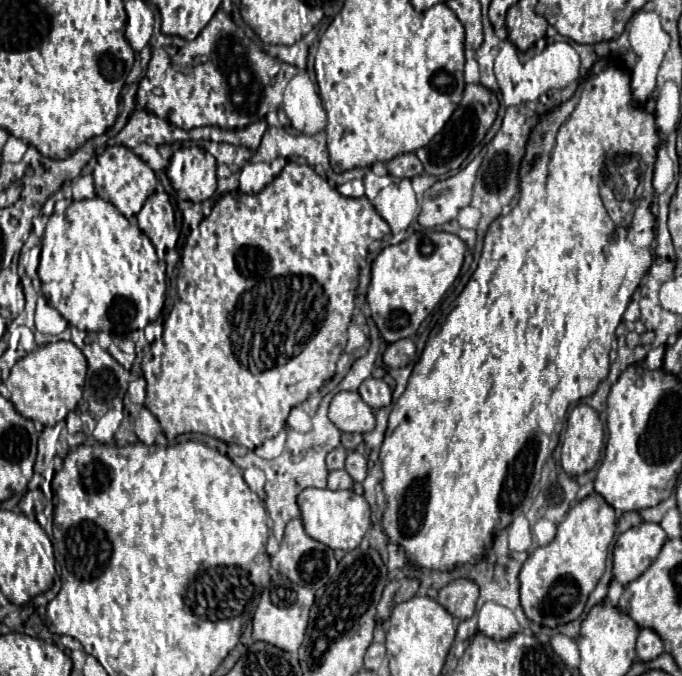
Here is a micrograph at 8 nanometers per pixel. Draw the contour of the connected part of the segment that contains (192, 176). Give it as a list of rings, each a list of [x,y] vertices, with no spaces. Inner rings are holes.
[[[198,146],[174,152],[168,178],[182,200],[204,202],[216,192],[216,160]]]

